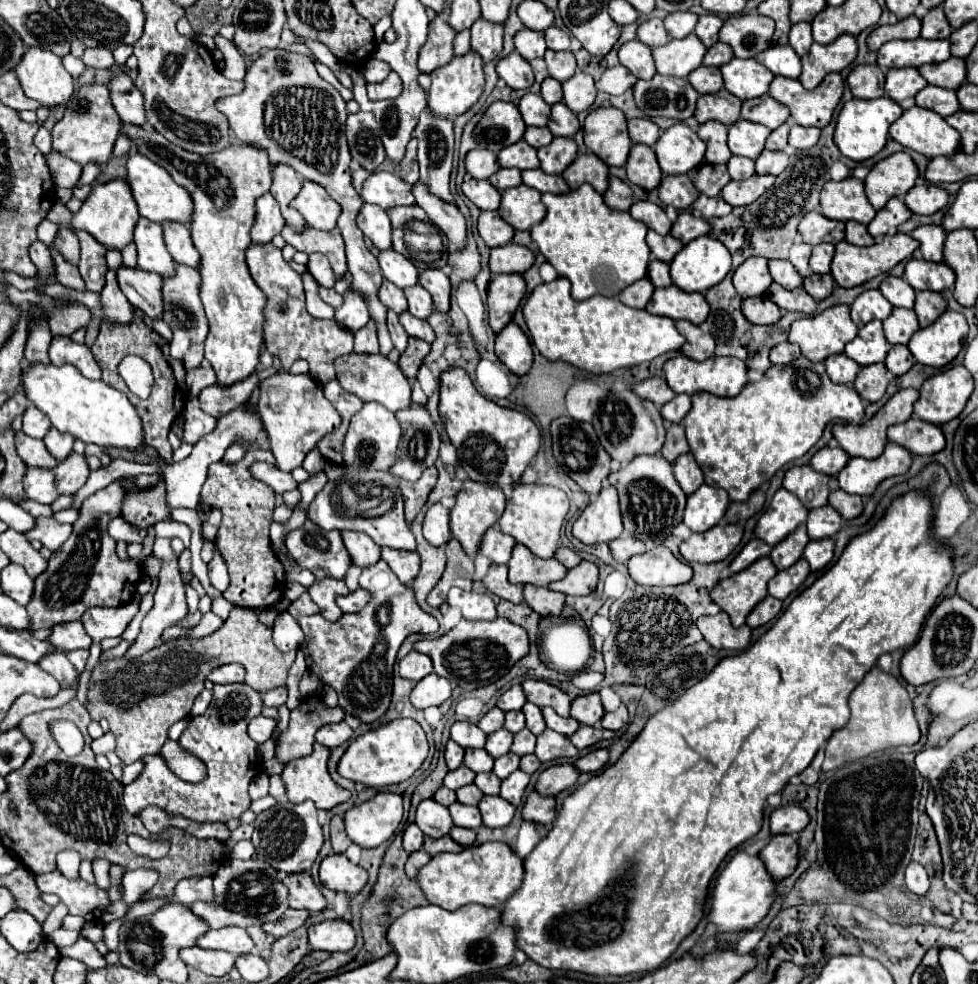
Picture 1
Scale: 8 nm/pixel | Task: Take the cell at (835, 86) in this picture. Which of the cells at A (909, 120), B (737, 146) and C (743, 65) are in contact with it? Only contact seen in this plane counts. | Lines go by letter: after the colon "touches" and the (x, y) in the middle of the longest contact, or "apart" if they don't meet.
A: apart
B: apart
C: touches (770, 83)

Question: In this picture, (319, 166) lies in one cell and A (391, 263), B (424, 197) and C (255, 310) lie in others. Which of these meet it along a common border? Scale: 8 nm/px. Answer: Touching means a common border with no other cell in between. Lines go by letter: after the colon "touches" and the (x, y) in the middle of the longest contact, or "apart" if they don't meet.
A: touches (378, 265)
B: apart
C: touches (258, 146)

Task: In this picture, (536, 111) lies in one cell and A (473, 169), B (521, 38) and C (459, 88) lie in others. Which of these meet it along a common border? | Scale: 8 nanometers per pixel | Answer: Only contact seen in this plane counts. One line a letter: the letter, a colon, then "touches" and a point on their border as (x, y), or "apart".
A: apart
B: apart
C: apart

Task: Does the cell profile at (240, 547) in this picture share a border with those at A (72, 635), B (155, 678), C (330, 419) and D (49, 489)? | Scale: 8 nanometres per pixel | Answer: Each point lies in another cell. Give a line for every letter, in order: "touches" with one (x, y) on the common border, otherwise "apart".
A: apart
B: touches (244, 607)
C: touches (274, 456)
D: apart

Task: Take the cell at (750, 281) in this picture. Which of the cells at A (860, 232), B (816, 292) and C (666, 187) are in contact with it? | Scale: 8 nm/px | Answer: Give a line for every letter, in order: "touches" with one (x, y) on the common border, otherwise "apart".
A: apart
B: apart
C: apart

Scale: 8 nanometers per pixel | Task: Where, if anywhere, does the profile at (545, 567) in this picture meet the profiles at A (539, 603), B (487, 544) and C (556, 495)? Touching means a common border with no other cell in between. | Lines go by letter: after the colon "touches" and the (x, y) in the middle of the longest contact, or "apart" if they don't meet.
A: touches (535, 584)
B: touches (510, 553)
C: touches (533, 552)

